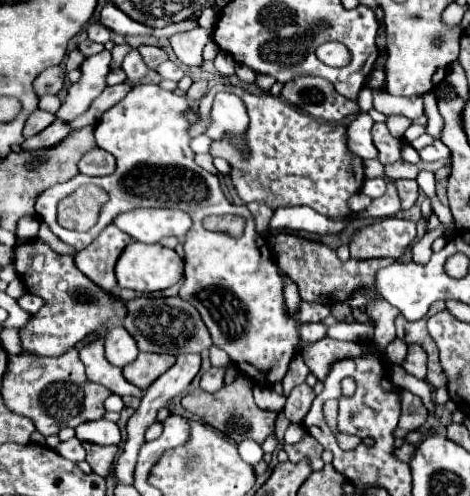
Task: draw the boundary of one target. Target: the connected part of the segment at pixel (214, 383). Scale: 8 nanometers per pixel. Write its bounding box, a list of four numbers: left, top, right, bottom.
[200,367,226,391]

